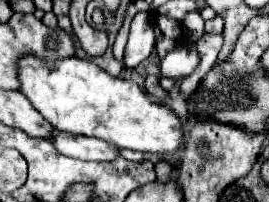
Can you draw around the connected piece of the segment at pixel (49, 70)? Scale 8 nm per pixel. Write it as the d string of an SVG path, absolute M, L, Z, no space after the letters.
M24 56L20 60L18 72L20 72L20 92L26 94L28 100L32 102L32 106L60 132L94 136L94 138L102 138L118 148L160 154L164 158L168 158L170 154L178 152L178 148L184 146L184 128L182 128L182 120L176 112L172 112L160 100L146 94L136 82L114 78L114 76L106 74L94 62L80 60L80 58L44 62L36 56Z

